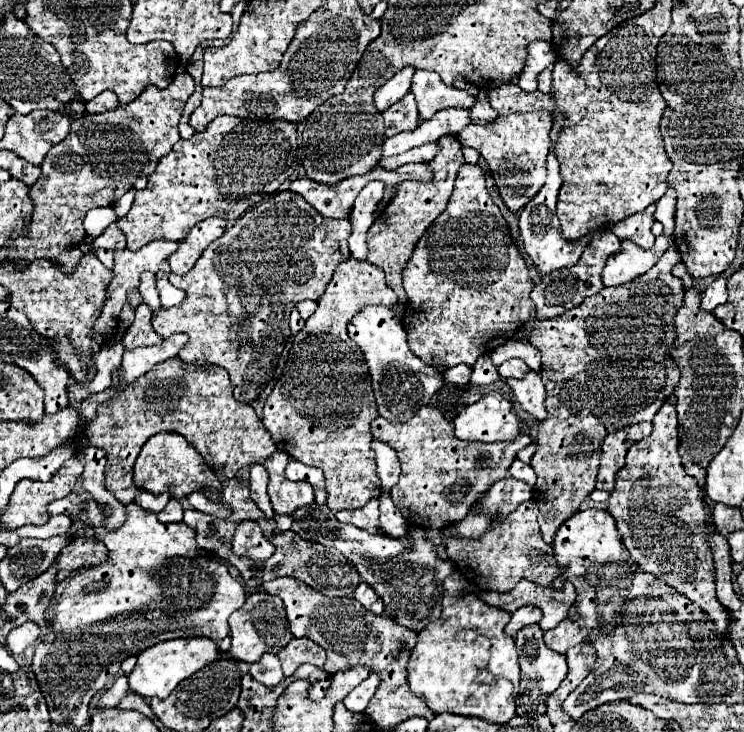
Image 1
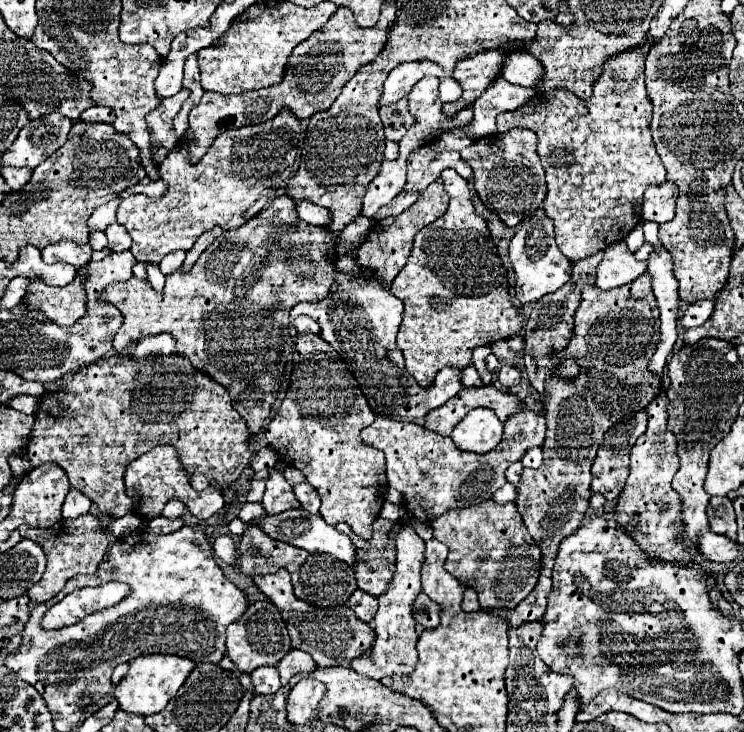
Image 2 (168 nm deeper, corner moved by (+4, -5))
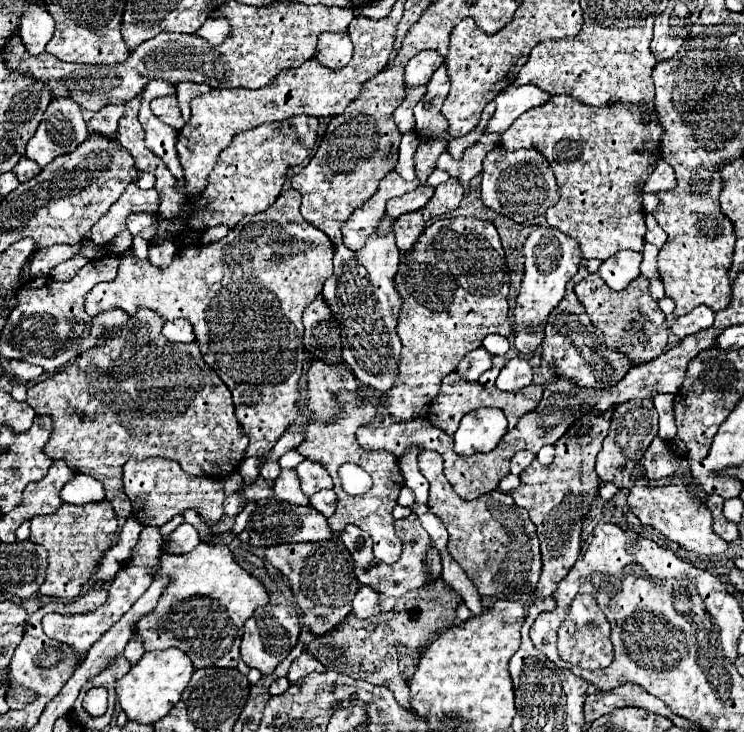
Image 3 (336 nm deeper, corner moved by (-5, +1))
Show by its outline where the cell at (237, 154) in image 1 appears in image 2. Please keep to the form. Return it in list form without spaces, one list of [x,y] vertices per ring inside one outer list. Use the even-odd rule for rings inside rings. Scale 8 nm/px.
[[[284,110],[264,124],[222,132],[196,166],[188,162],[186,150],[174,148],[158,166],[160,178],[168,184],[164,198],[152,202],[144,194],[132,194],[118,206],[116,220],[132,236],[130,252],[134,258],[146,264],[160,264],[170,252],[190,250],[198,234],[214,226],[232,230],[248,222],[268,206],[276,188],[292,176],[300,134],[300,120]]]

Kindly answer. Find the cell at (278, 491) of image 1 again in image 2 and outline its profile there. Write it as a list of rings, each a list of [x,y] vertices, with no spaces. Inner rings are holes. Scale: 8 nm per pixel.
[[[272,470],[272,476],[266,480],[266,492],[262,506],[266,508],[268,514],[280,514],[290,508],[300,508],[300,502],[296,500],[292,486],[284,480],[282,472]]]

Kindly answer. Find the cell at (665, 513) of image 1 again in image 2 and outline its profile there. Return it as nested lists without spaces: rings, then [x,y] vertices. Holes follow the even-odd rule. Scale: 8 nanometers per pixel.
[[[660,392],[660,396],[656,396],[656,400],[652,400],[652,404],[648,404],[646,408],[648,430],[632,446],[630,474],[616,506],[616,522],[652,560],[668,560],[672,564],[688,566],[690,554],[682,540],[684,524],[680,518],[680,496],[670,486],[674,474],[678,472],[678,456],[676,438],[666,428],[666,406],[668,396]]]

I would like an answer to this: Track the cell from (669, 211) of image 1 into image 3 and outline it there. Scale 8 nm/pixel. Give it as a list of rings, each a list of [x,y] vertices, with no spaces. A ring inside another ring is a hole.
[[[661,160],[655,168],[655,172],[649,176],[647,184],[643,186],[645,192],[663,192],[663,190],[673,190],[677,186],[675,182],[675,174],[673,174],[673,168]]]

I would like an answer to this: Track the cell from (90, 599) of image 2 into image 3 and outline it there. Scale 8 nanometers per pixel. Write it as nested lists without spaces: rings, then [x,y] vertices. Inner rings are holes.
[[[145,526],[143,532],[141,532],[141,536],[139,536],[137,546],[132,550],[129,560],[117,572],[117,576],[115,576],[115,580],[111,584],[107,602],[101,604],[97,610],[85,612],[85,614],[71,614],[71,616],[57,614],[57,612],[47,614],[43,618],[43,630],[45,630],[45,634],[49,638],[55,638],[59,642],[65,642],[65,644],[73,646],[79,656],[85,656],[85,652],[91,648],[91,644],[97,642],[101,638],[101,634],[105,634],[137,602],[137,598],[141,598],[143,592],[149,588],[149,584],[153,582],[155,566],[159,562],[161,544],[163,544],[163,538],[161,538],[159,528]]]

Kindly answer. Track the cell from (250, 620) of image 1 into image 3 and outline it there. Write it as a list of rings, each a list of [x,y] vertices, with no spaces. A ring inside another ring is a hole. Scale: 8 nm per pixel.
[[[261,606],[243,626],[241,660],[249,668],[257,668],[261,674],[269,674],[283,658],[287,658],[287,654],[299,640],[299,632],[301,632],[299,612],[293,606]]]

